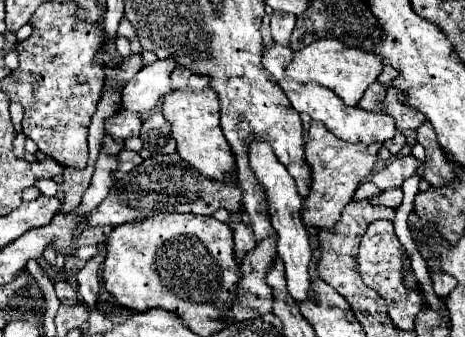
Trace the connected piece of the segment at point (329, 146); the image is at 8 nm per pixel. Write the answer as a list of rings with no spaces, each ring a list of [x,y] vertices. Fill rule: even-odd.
[[[312,122],[304,148],[306,148],[306,160],[312,168],[312,186],[310,186],[308,198],[304,200],[302,220],[308,226],[330,228],[332,224],[336,224],[340,220],[344,206],[352,200],[360,182],[372,174],[372,170],[376,166],[378,150],[382,146],[344,142],[344,140],[336,138],[332,132],[328,132],[322,122]]]

